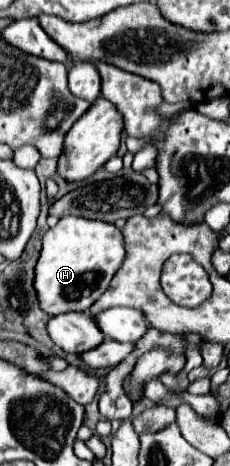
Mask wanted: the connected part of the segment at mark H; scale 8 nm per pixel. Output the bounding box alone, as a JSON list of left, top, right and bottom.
[36,216,126,316]

